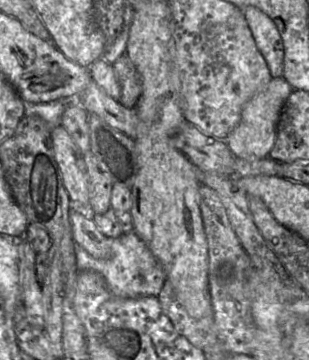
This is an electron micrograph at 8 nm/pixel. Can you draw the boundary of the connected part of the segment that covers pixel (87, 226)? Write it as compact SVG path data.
M72 205L70 220L73 239L77 246L83 248L95 259L110 257L111 250L108 239L96 226L90 210Z

